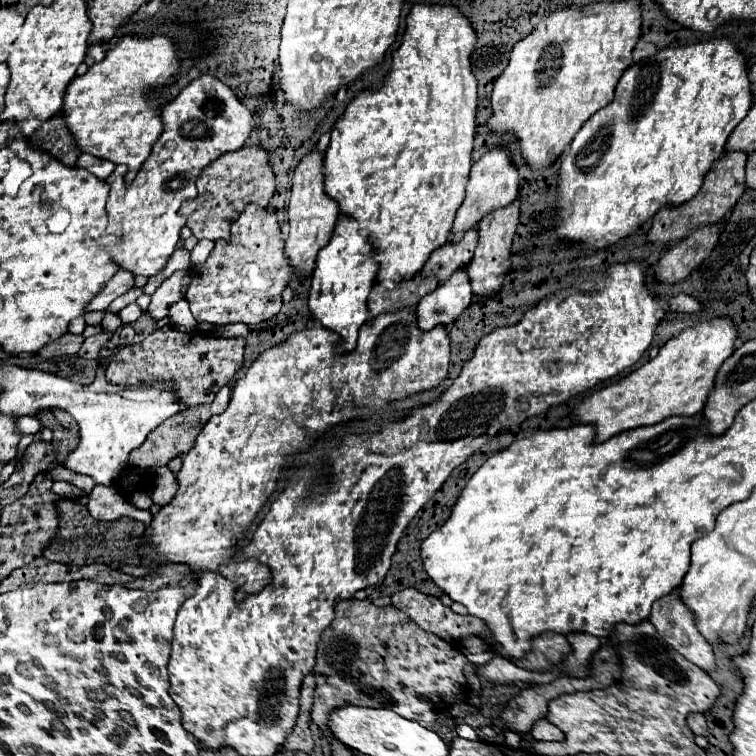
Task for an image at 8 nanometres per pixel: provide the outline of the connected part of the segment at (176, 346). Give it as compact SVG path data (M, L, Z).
M176 328L154 330L144 342L120 348L120 352L106 366L106 380L112 384L134 386L158 380L160 376L174 384L184 404L208 404L214 400L220 386L228 384L236 370L242 366L244 344L246 340L240 336L224 338L198 332L180 332Z

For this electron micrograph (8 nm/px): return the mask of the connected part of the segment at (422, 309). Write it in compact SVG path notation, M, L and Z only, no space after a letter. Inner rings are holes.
M456 268L444 284L438 284L436 290L420 300L418 326L422 330L430 330L436 324L450 324L468 308L470 300L472 288L468 284L466 268Z

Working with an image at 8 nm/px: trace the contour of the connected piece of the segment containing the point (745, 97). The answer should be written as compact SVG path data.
M732 38L664 48L648 60L632 64L622 74L614 100L584 122L570 144L568 156L566 152L562 156L558 236L568 242L584 240L590 248L606 248L640 228L664 204L676 206L690 200L700 190L704 174L724 152L730 132L748 114L752 102L752 92L748 92L748 64Z

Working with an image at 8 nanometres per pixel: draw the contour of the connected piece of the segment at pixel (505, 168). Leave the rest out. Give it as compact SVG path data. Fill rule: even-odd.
M496 146L490 148L478 162L472 164L470 176L468 176L468 186L466 186L466 200L462 202L460 210L456 212L454 226L452 226L452 240L460 240L462 234L468 228L474 228L482 216L494 208L508 206L516 196L518 196L520 184L518 184L518 170L510 158L510 150L506 146Z

